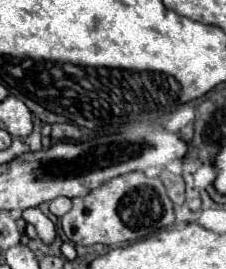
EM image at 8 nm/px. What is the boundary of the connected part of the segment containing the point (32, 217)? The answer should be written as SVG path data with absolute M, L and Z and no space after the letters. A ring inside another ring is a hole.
M37 207L25 209L21 215L23 215L23 219L27 223L31 223L37 229L37 235L39 235L39 239L43 243L53 243L53 239L55 239L55 225Z

